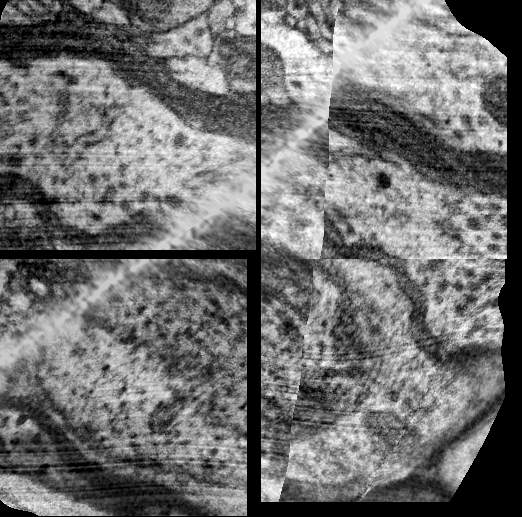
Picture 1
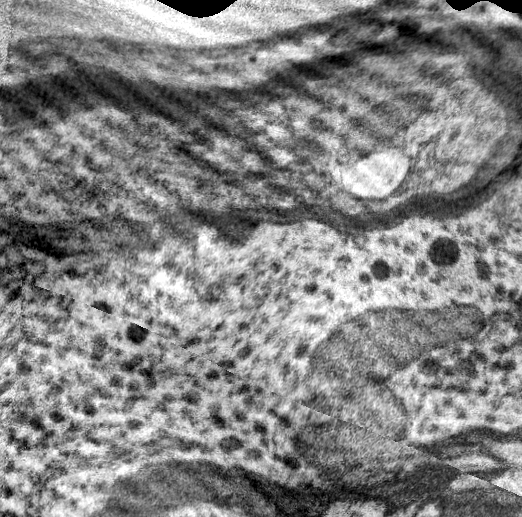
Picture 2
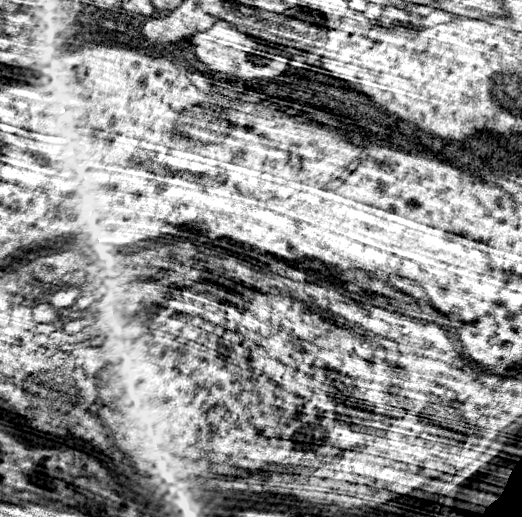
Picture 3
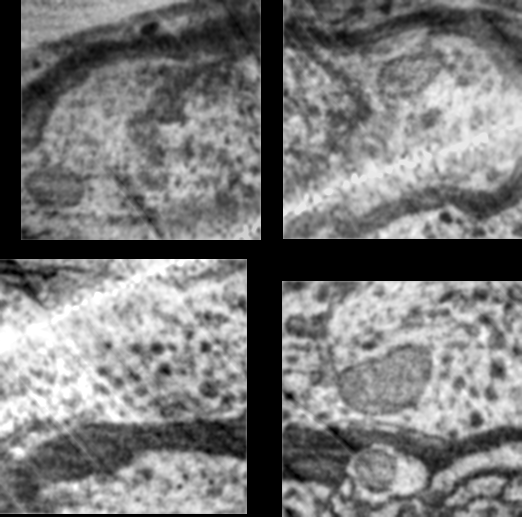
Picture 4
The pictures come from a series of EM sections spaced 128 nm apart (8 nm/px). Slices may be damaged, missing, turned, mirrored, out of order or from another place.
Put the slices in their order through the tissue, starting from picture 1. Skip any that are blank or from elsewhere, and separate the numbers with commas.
1, 3, 4, 2

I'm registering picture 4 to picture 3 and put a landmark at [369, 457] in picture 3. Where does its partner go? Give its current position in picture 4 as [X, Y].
[102, 115]

